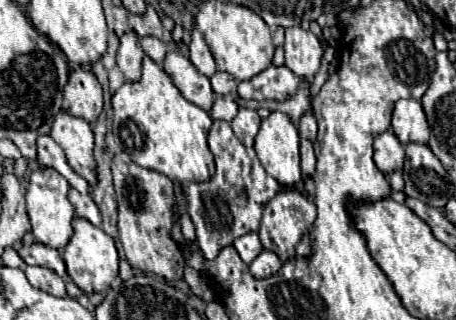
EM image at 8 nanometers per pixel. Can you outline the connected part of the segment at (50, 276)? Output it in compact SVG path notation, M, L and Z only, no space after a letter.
M27 266L25 276L33 288L39 288L53 296L67 296L63 278L59 278L59 274L55 274L53 270L47 270L43 266Z

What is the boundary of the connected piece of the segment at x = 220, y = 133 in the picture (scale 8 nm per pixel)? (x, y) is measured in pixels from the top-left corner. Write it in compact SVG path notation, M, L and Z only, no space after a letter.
M213 120L207 142L215 156L215 174L207 182L185 184L185 198L197 232L199 254L205 260L213 260L239 236L259 230L263 208L281 190L281 184L265 172L254 148L243 146L235 138L229 122Z

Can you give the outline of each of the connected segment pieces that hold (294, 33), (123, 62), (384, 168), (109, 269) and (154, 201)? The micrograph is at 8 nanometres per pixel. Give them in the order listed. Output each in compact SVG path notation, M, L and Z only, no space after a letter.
M301 26L285 28L285 66L305 78L311 80L321 64L323 46L311 30L303 30Z
M131 30L121 36L121 46L117 50L117 66L125 74L127 82L135 82L141 78L141 60L145 56L141 48L141 38Z
M387 130L375 138L375 164L383 174L391 174L395 170L403 168L405 160L405 148L399 142L399 138L393 134L393 130Z
M83 218L73 220L73 230L75 230L75 234L71 236L71 240L63 252L67 274L85 294L93 294L93 292L101 294L119 276L119 256L117 256L115 242L101 228L93 226L91 222L87 222Z
M121 152L111 162L117 206L119 206L119 238L129 264L137 270L163 276L167 280L181 280L185 258L181 246L171 238L175 226L173 218L173 182L157 170L137 166L127 152Z

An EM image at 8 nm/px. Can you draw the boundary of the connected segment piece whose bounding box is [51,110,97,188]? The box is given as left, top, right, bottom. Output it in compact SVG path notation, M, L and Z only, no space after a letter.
M59 112L53 128L51 128L51 138L63 148L67 154L69 166L89 182L93 188L97 184L97 162L93 158L93 132L91 126L75 118L67 112Z

